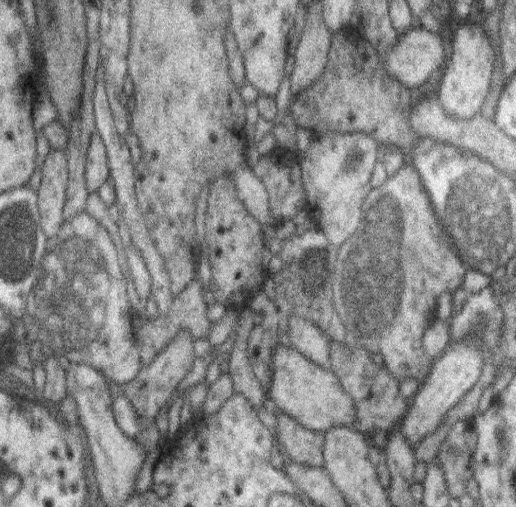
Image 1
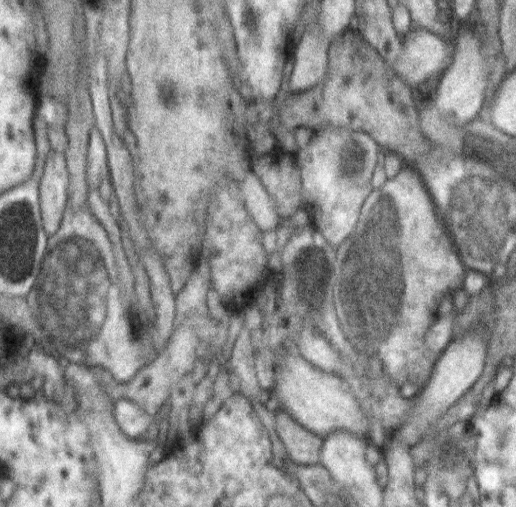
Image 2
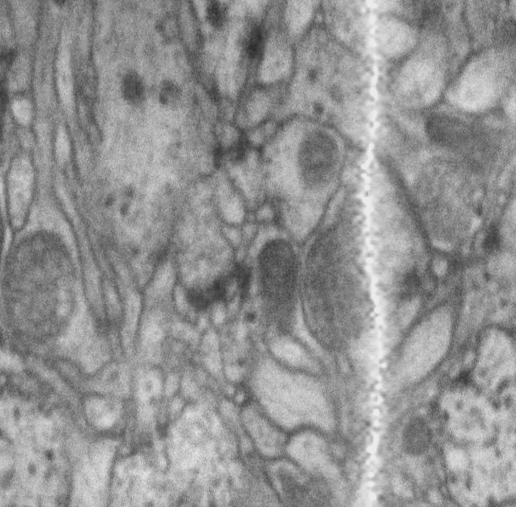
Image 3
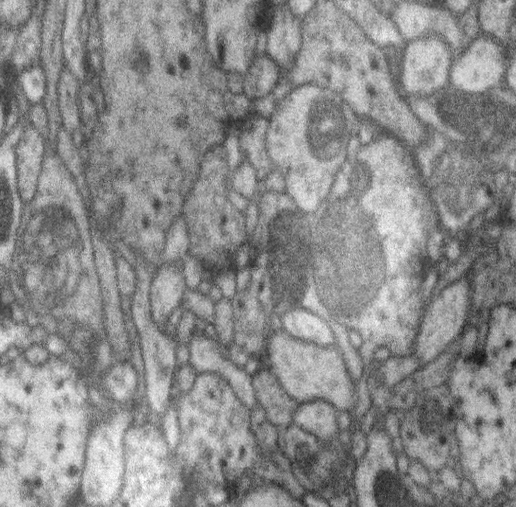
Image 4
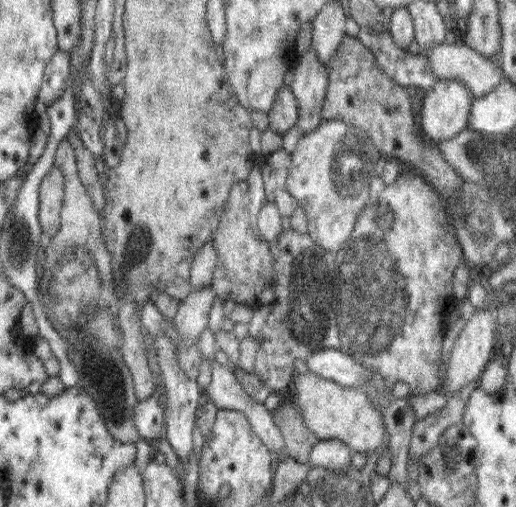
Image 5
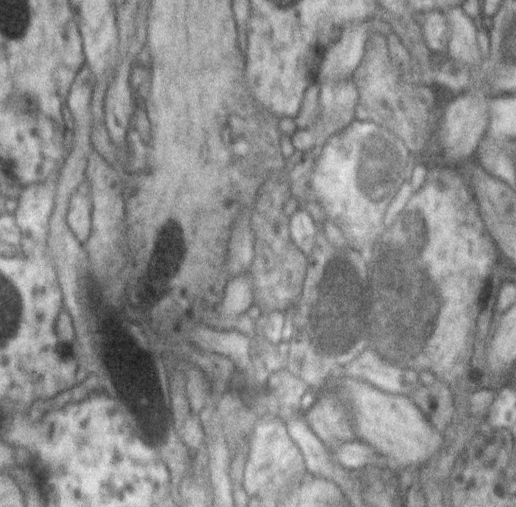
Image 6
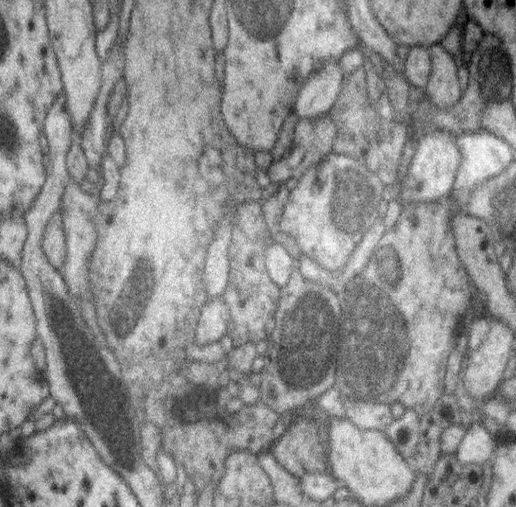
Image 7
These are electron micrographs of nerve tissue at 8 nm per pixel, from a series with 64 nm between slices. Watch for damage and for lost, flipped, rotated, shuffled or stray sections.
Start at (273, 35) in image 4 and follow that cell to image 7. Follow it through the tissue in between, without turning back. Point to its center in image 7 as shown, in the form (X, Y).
(317, 136)

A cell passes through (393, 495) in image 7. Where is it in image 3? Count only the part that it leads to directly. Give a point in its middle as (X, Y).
(295, 400)

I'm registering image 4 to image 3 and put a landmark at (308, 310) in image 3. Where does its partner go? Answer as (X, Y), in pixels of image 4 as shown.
(318, 279)

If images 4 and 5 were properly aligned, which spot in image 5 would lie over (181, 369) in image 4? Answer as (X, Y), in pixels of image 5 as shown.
(203, 404)

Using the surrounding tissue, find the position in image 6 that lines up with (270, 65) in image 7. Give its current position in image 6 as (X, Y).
(291, 34)

